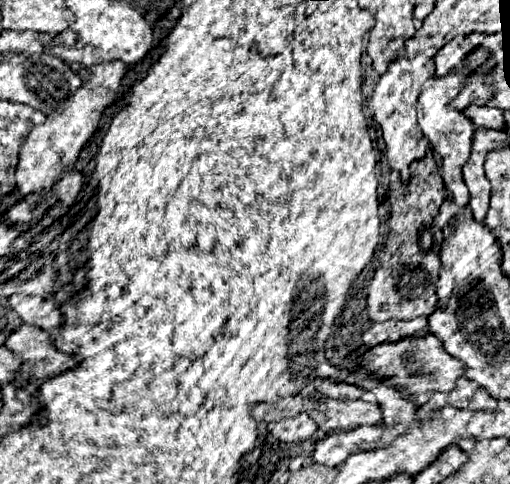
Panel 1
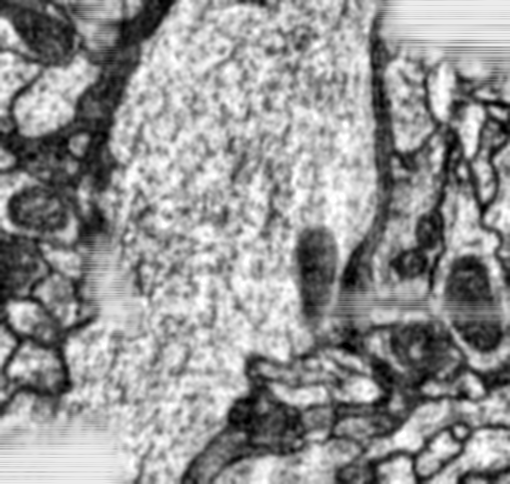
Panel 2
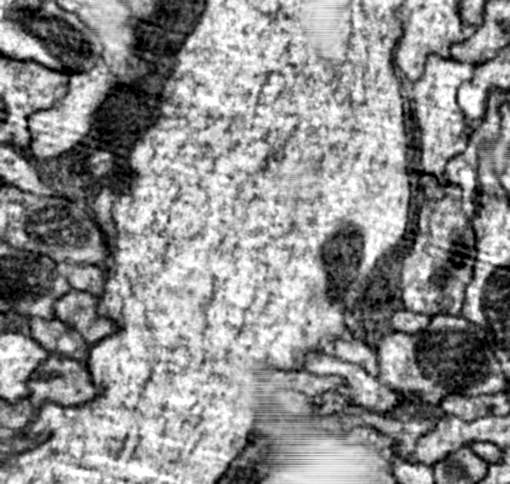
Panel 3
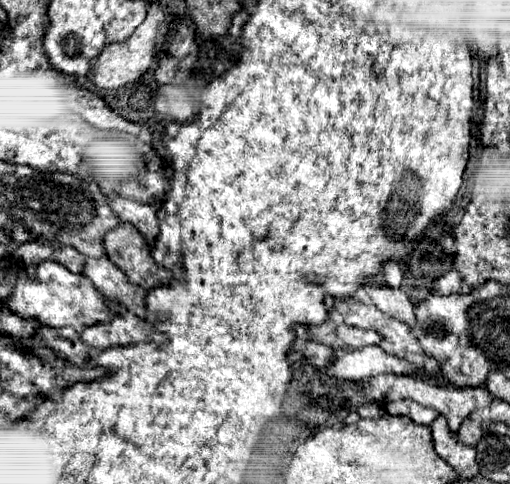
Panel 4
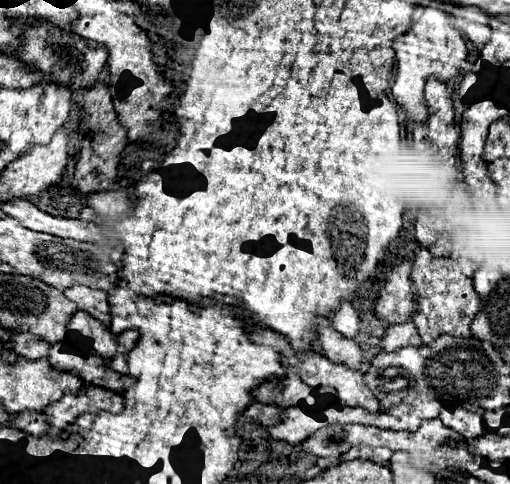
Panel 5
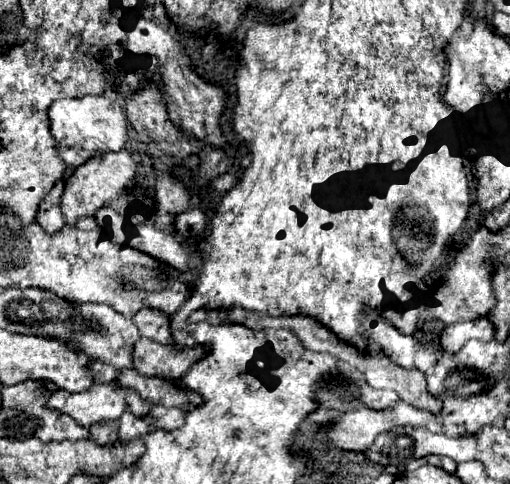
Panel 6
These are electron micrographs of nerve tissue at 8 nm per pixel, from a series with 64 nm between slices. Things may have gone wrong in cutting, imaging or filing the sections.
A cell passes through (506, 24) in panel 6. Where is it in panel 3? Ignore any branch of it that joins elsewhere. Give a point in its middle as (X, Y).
(472, 6)

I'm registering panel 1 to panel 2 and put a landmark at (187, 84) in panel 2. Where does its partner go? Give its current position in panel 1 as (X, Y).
(178, 112)

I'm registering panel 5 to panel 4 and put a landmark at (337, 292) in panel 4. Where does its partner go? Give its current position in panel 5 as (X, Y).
(301, 354)

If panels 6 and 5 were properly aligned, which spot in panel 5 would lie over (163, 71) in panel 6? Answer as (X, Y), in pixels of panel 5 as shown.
(121, 57)

